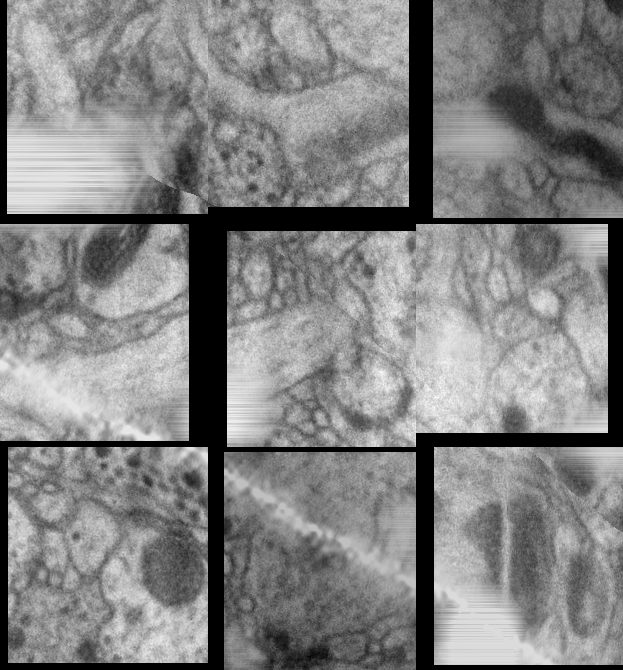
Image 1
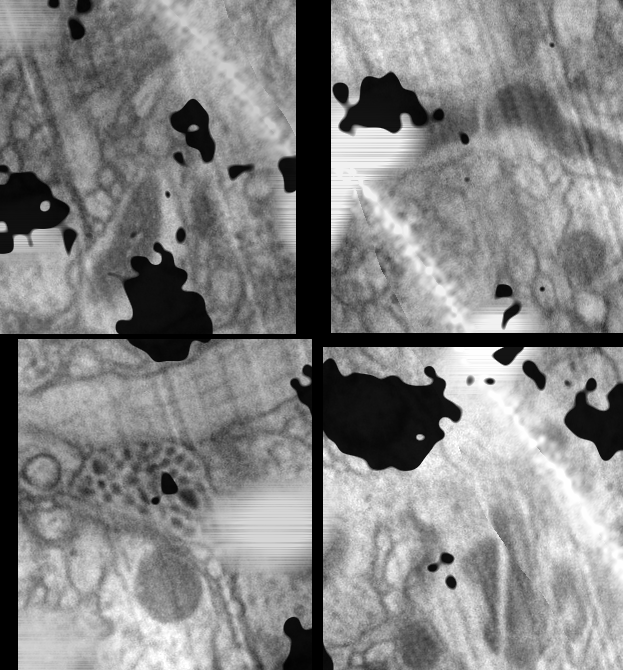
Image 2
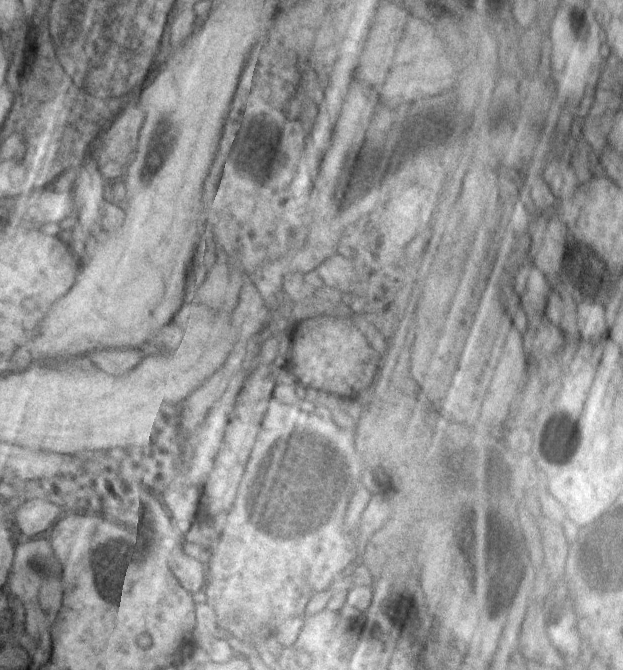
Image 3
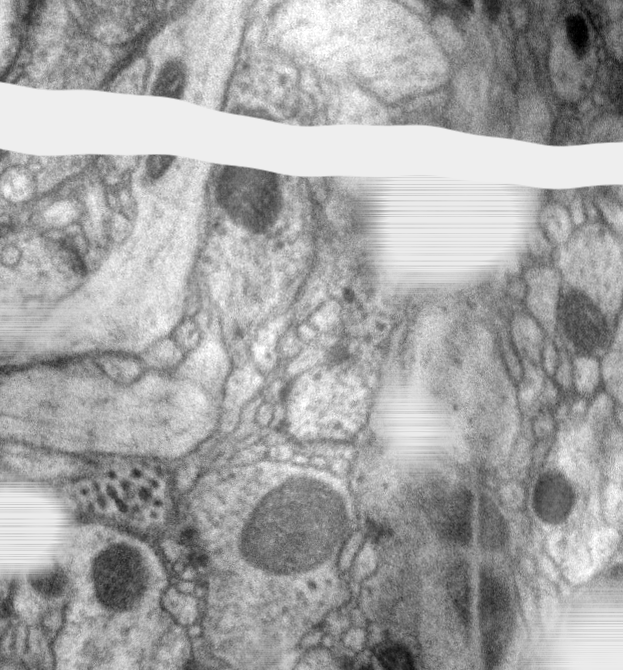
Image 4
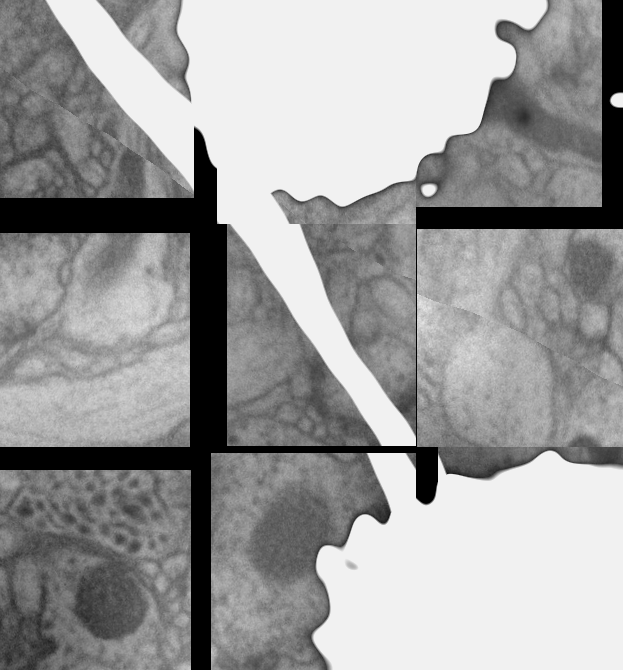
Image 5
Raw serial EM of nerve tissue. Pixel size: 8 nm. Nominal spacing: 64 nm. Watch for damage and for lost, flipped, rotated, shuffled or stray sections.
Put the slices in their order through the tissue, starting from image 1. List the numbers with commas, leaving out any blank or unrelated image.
1, 2, 5, 3, 4

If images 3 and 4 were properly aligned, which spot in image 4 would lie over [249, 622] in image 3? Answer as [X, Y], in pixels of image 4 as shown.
[245, 650]

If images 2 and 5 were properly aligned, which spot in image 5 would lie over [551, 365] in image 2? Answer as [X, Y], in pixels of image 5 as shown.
[585, 380]

